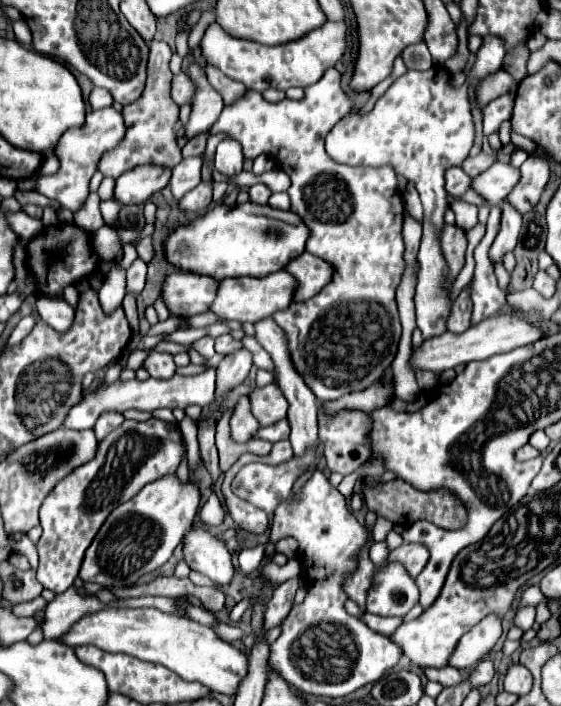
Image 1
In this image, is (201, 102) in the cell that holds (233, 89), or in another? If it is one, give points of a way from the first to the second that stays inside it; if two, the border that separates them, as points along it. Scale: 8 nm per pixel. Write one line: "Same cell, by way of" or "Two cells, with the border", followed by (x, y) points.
Two cells, with the border (204, 66), (209, 84), (211, 84), (211, 86), (213, 86), (213, 88), (215, 88), (215, 90), (219, 92), (219, 94), (221, 94), (225, 104)

